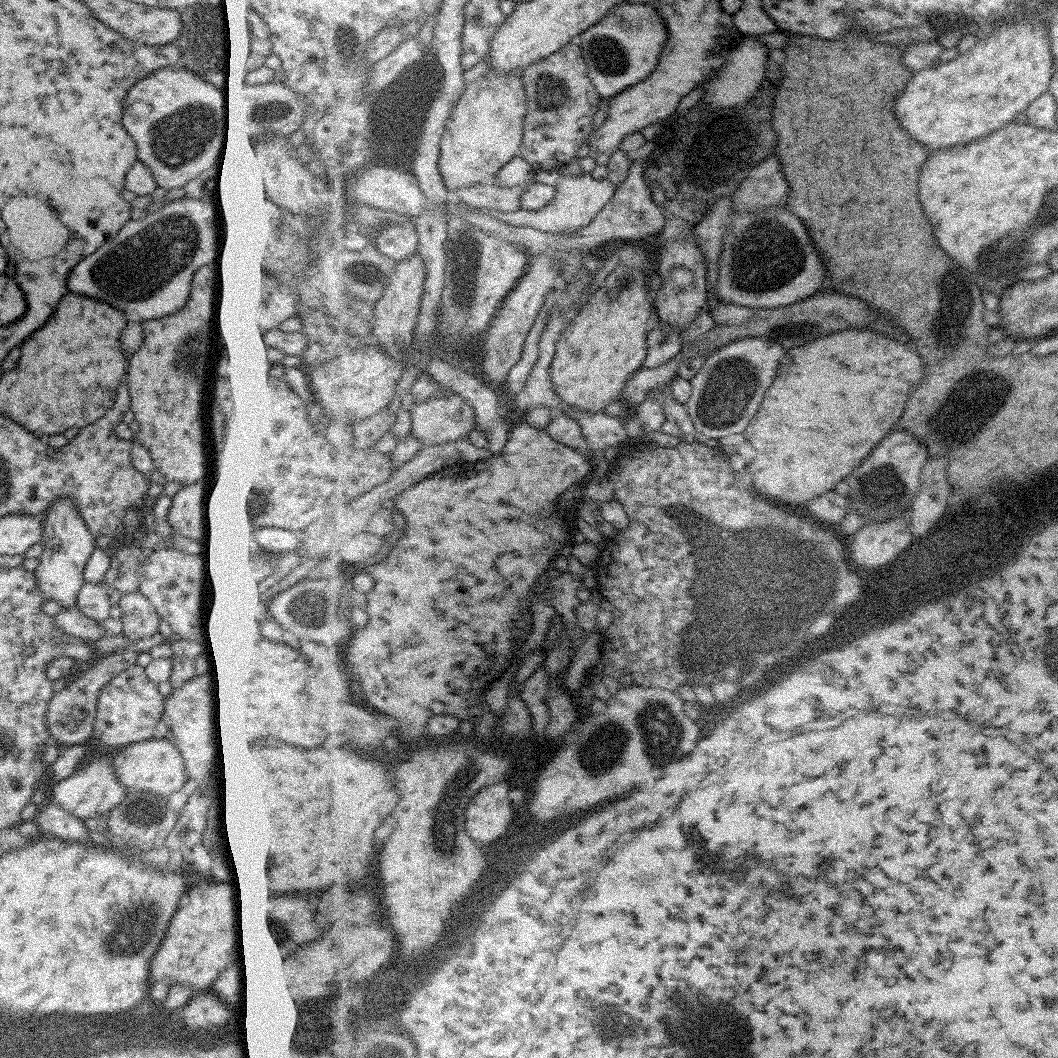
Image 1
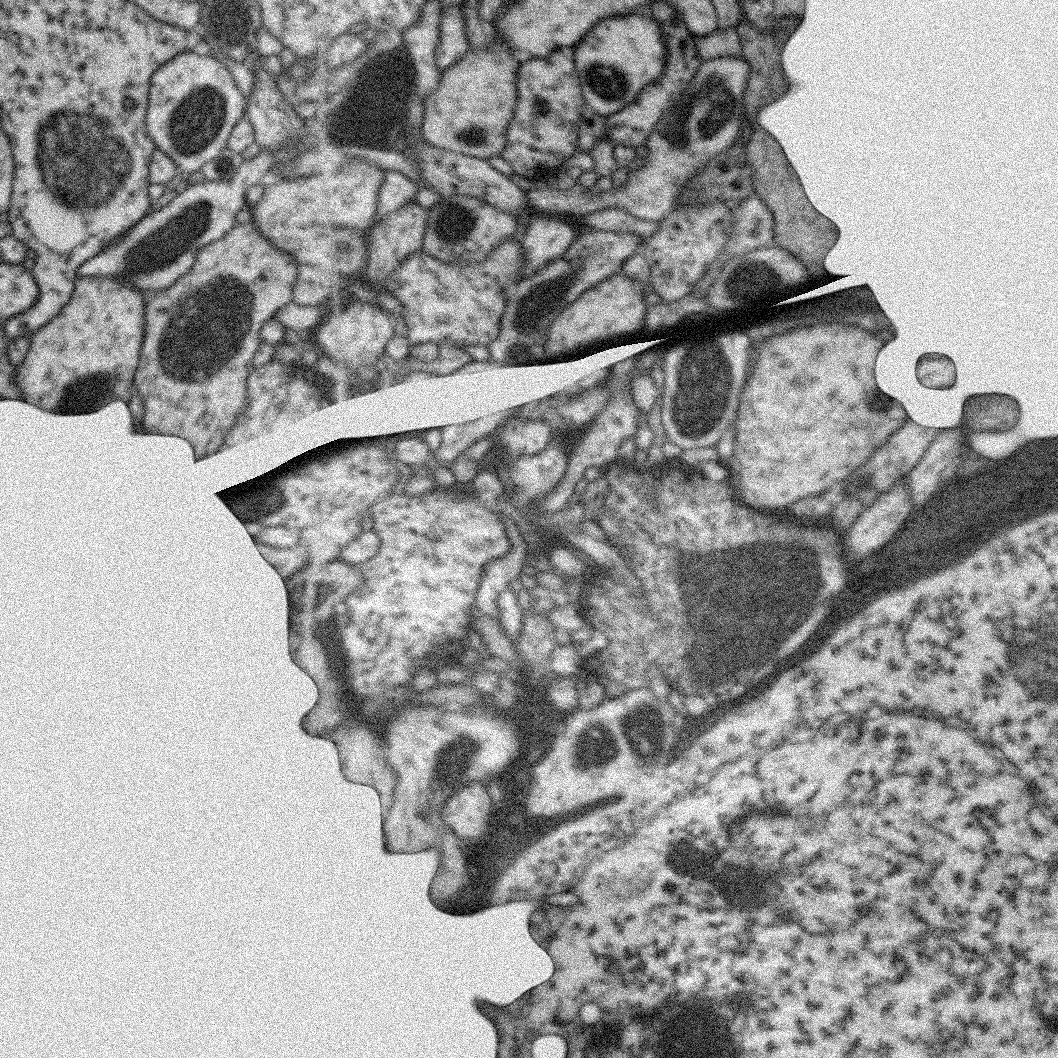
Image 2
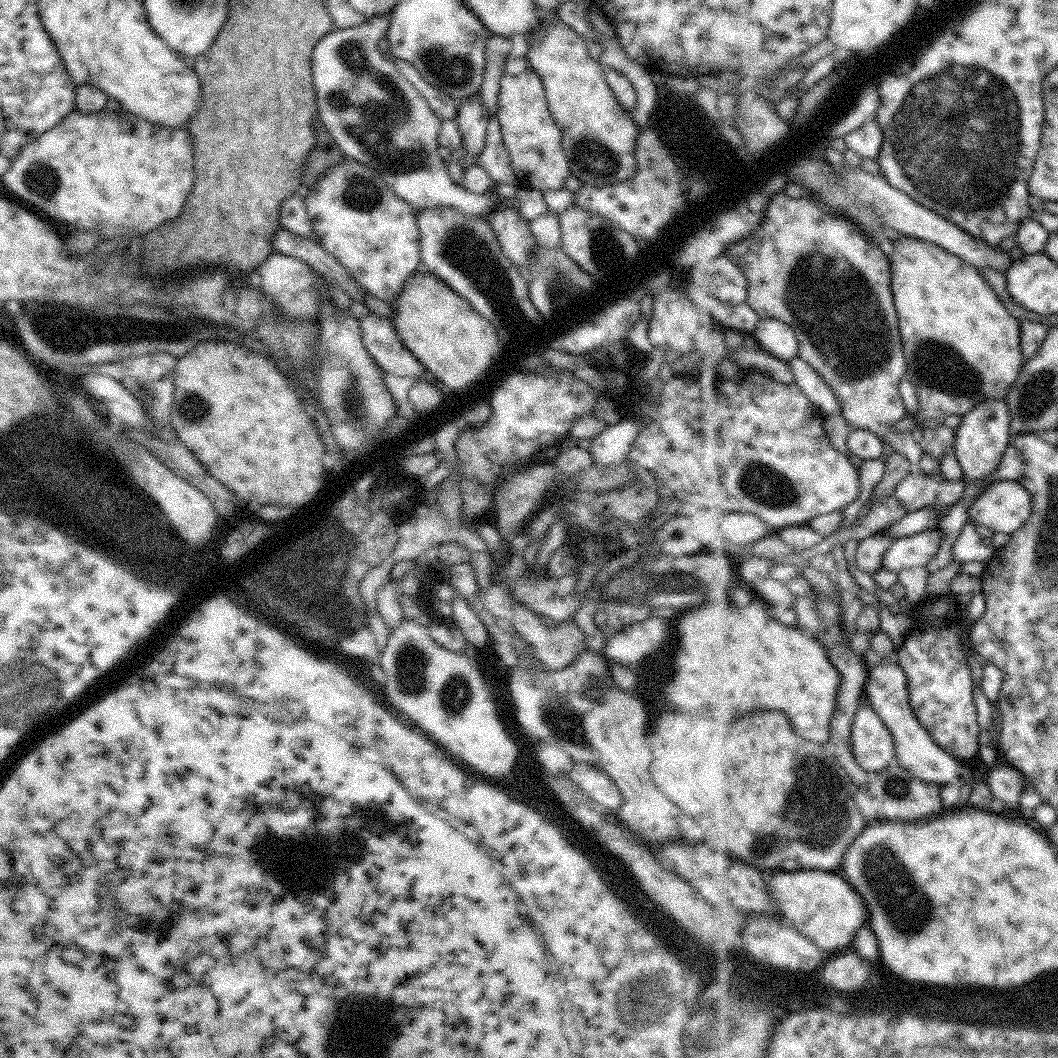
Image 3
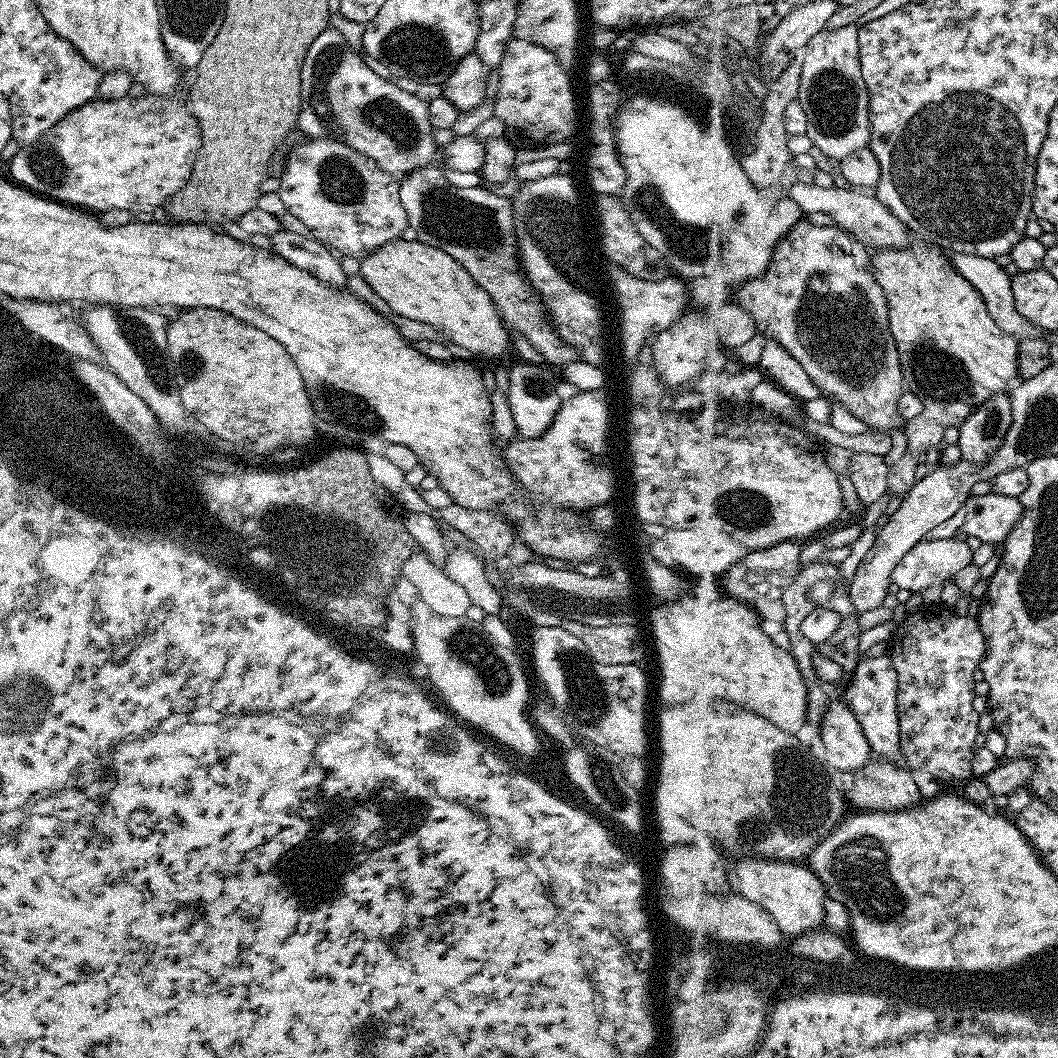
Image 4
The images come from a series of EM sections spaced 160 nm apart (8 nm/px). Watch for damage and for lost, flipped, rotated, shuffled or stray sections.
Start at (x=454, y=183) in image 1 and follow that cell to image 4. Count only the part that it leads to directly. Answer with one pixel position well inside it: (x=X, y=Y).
(x=563, y=9)

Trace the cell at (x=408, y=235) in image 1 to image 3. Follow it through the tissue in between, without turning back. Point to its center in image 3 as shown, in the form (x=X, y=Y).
(x=652, y=207)

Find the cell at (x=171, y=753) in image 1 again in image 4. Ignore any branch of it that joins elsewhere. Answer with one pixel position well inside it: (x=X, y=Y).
(x=847, y=750)

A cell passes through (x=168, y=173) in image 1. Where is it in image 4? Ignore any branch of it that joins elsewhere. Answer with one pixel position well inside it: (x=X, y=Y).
(x=834, y=96)

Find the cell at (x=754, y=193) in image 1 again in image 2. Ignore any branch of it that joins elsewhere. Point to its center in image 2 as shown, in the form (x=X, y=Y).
(x=754, y=225)

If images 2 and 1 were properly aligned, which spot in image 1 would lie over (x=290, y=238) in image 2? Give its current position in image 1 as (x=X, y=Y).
(x=291, y=262)

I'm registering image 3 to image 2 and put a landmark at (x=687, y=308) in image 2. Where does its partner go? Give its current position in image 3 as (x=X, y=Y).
(x=377, y=317)

